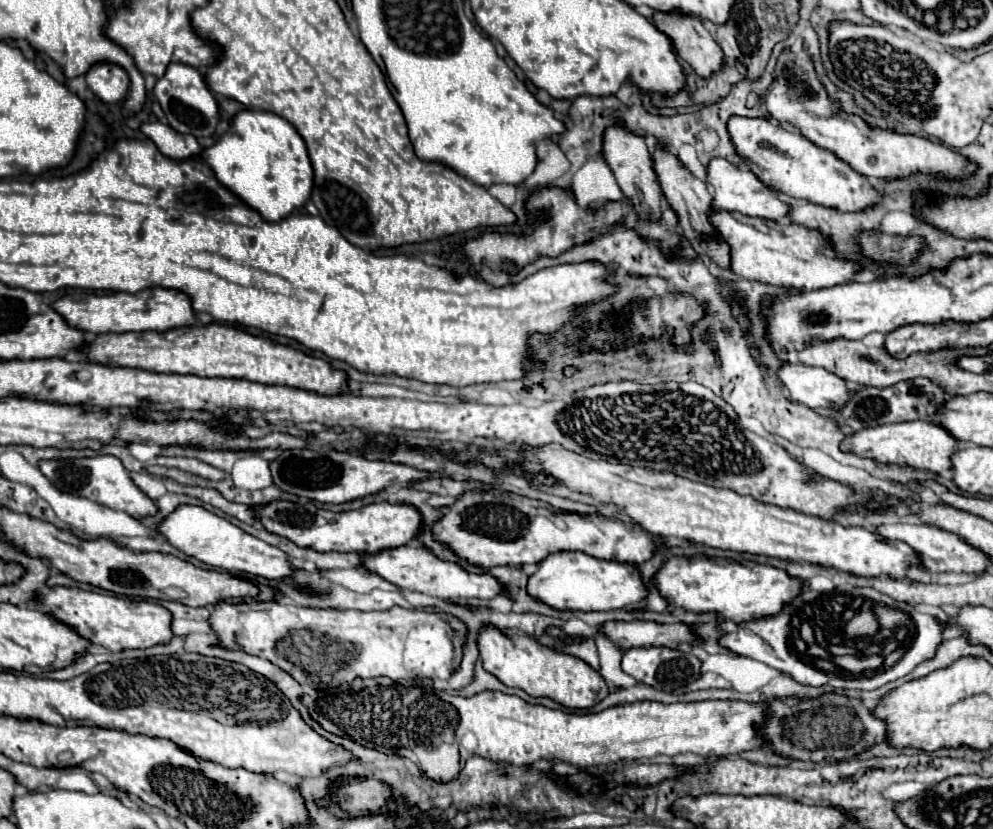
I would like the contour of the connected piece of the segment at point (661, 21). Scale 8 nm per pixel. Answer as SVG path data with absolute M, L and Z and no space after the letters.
M654 12L654 22L656 22L658 30L662 30L666 36L670 36L678 56L682 60L686 60L700 78L712 78L714 72L724 68L724 52L722 52L722 48L718 46L718 42L710 36L710 32L702 26L702 22L698 18Z

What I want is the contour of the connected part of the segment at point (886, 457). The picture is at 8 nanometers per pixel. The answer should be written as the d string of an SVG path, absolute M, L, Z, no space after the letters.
M918 420L854 432L850 438L846 438L846 446L842 446L842 450L852 450L862 458L872 458L878 462L908 464L918 470L930 470L942 474L952 468L952 456L960 450L960 446L962 444L942 424L932 420Z

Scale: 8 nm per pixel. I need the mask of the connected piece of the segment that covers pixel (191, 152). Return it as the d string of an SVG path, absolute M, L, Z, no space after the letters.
M144 124L142 132L172 160L188 160L202 152L202 146L192 134L178 134L168 124Z

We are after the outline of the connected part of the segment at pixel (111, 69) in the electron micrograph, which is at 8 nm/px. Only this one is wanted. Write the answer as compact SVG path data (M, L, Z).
M98 62L86 72L86 82L90 90L106 104L123 100L130 86L130 78L126 70L112 62Z

